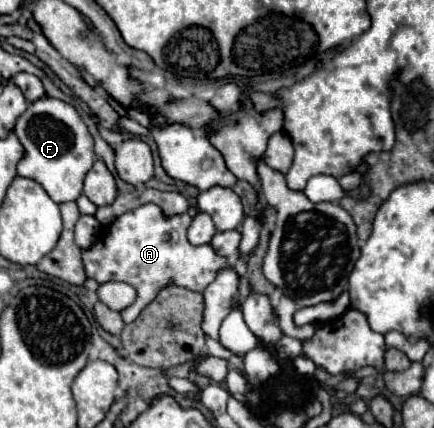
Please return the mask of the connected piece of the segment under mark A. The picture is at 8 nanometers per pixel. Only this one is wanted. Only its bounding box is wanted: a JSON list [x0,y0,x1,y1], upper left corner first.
[82,203,230,323]

